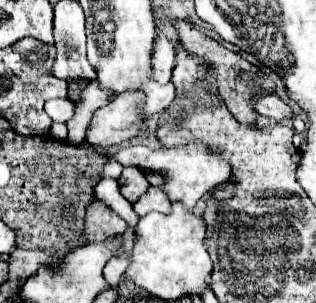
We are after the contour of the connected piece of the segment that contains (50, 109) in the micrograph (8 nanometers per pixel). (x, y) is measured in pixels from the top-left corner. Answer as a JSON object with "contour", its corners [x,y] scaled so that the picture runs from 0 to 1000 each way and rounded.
{"contour":[[[215,323],[158,327],[139,347],[146,373],[171,393],[171,399],[215,399],[222,393],[222,350],[231,350],[231,337]]]}

